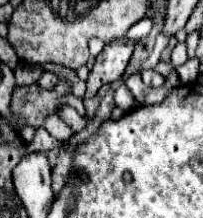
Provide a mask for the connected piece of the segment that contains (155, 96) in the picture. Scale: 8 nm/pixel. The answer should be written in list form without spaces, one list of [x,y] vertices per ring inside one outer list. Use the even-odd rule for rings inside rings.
[[[173,69],[173,71],[169,73],[169,79],[165,79],[165,83],[163,83],[161,87],[157,87],[157,89],[147,87],[147,85],[141,81],[141,75],[139,75],[139,73],[127,77],[125,83],[127,83],[127,87],[133,91],[135,101],[139,101],[139,103],[143,103],[143,105],[155,105],[155,103],[161,103],[161,101],[167,97],[167,93],[171,93],[173,87],[179,87],[179,85],[181,85],[181,79],[179,79],[177,71]]]

